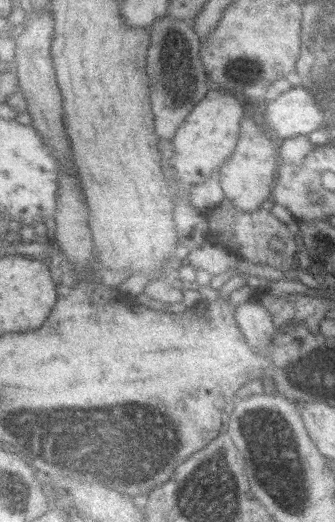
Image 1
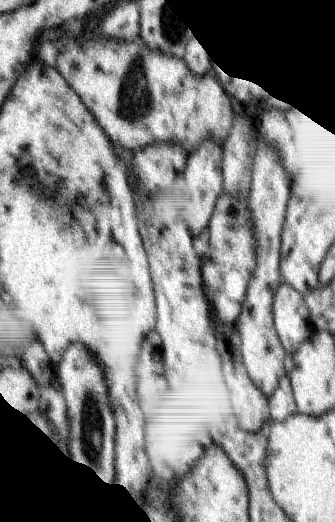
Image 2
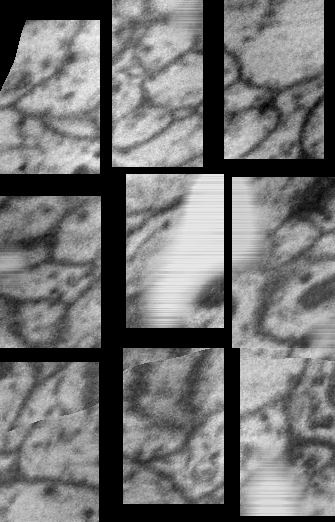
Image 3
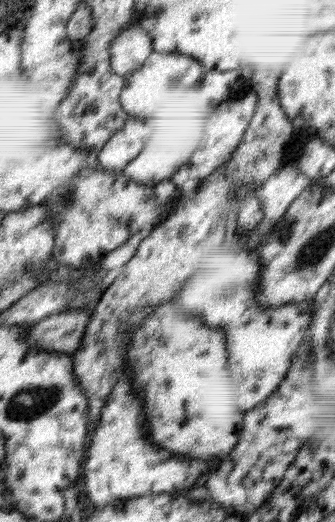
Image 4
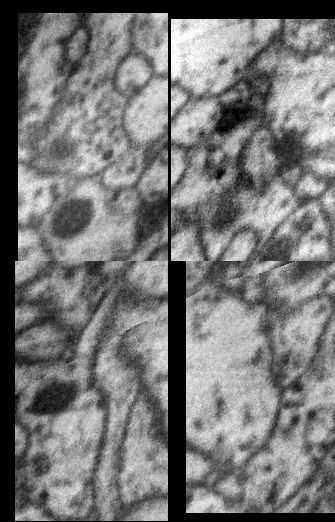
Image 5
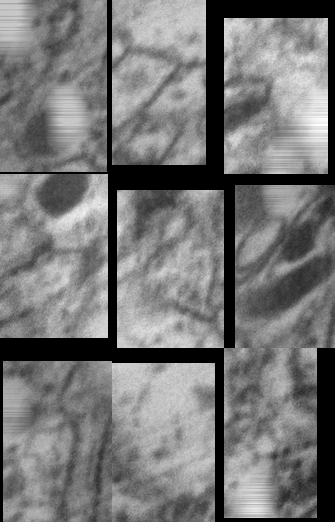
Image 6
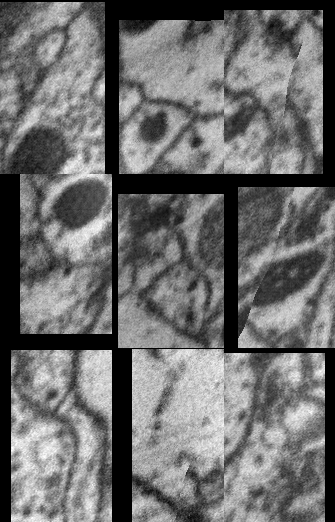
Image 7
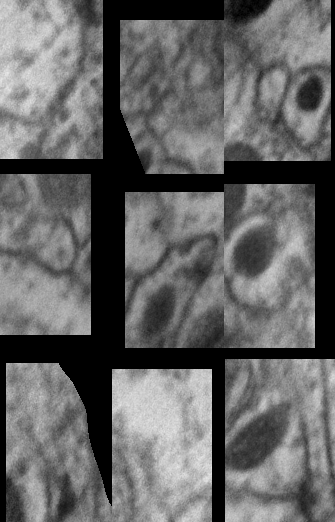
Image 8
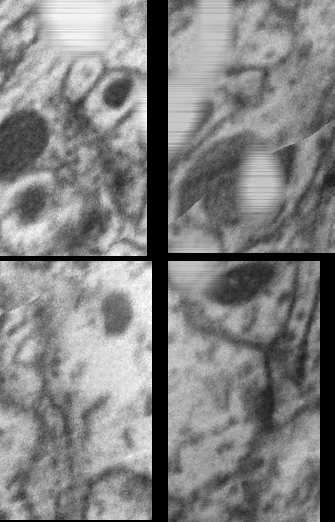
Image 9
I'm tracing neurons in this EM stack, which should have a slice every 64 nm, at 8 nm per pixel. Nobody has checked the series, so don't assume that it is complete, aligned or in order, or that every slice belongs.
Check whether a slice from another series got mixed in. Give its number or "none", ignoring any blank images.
1

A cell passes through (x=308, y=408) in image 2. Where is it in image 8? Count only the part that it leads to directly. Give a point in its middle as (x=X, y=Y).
(x=310, y=95)

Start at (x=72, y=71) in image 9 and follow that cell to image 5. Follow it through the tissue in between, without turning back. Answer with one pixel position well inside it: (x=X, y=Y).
(x=136, y=70)

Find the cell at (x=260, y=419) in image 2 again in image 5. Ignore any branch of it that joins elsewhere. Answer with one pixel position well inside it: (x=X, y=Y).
(x=212, y=191)

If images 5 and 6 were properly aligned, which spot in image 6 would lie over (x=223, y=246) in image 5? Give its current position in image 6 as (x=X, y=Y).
(x=245, y=233)

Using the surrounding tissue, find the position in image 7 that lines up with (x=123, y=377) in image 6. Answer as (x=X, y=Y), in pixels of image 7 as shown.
(x=145, y=380)

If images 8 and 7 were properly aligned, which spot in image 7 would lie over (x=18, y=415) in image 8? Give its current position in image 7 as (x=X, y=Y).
(x=302, y=84)

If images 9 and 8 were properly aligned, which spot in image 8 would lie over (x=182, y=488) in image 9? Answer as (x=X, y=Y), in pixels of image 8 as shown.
(x=37, y=108)

